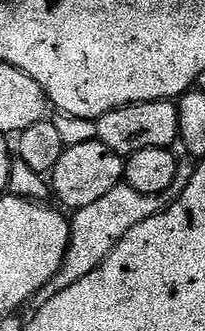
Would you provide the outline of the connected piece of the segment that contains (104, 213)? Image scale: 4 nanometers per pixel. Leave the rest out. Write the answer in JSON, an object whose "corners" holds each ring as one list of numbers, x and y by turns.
{"corners":[[121,181,110,193,106,193,99,201,94,201,91,205,86,205,78,212,71,216,72,233,66,257,54,273,52,282,42,285,38,293,30,300,33,308,46,305,50,297,58,297,62,289,70,289,70,285,78,285,86,273,94,273,110,257,110,253,134,229,134,225,142,225,150,217,154,217,160,211,165,211,170,204,180,196,181,188,179,186,166,189,166,193,138,193,138,189,130,189,127,183]]}

